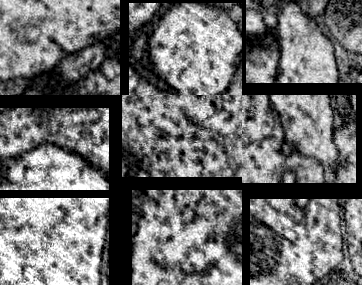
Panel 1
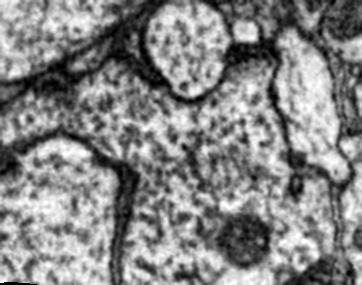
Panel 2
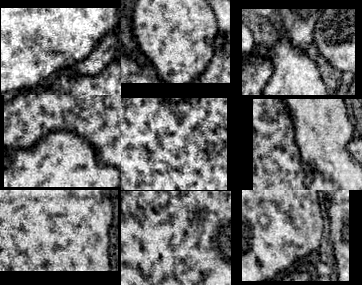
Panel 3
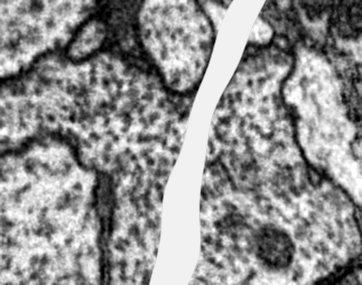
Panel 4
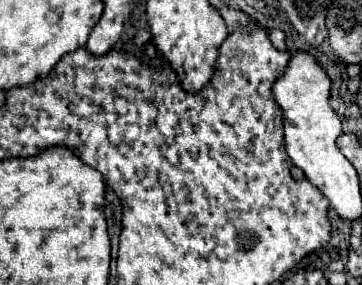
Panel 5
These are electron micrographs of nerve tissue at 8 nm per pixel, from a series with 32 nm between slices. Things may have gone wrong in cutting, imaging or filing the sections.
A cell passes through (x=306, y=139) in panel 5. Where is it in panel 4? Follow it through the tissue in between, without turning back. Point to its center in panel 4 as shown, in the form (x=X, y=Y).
(x=313, y=95)

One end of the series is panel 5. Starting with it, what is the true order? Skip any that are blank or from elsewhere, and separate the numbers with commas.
5, 4, 3, 2, 1

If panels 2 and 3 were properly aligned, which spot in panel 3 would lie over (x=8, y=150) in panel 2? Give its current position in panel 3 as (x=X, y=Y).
(x=11, y=147)

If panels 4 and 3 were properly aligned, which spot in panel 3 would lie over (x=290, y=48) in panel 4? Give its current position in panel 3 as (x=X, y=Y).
(x=272, y=54)

